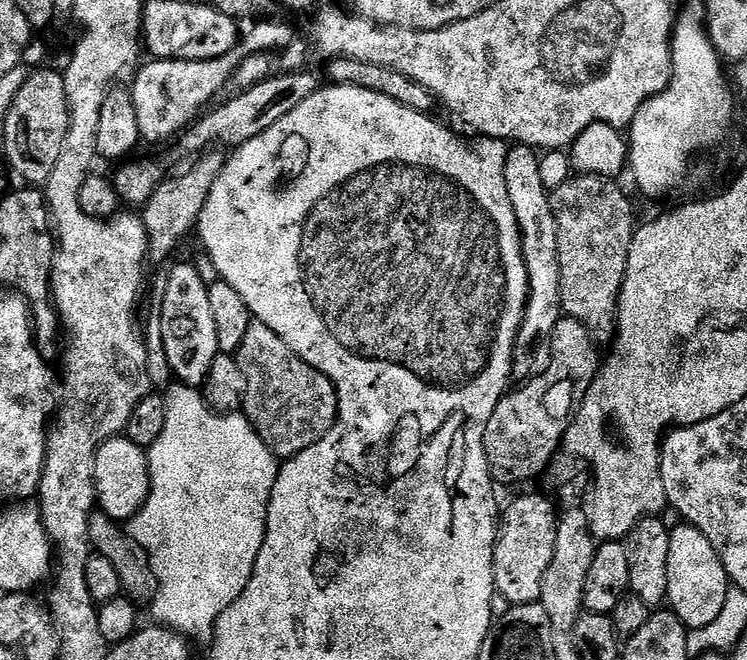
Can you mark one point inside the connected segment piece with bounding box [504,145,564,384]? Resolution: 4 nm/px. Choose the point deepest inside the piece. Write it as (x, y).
(532, 203)

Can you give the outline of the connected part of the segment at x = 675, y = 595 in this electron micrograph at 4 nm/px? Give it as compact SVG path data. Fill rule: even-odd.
M681 523L671 529L667 562L667 603L671 611L690 630L704 627L718 618L730 587L725 567L710 540L691 524Z

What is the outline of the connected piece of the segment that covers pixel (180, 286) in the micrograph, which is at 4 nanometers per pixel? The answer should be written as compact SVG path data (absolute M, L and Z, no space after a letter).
M195 263L176 264L167 273L169 285L162 304L162 340L170 370L179 383L199 389L208 376L214 358L220 352L218 330L214 330L214 313L210 310L208 284L202 282Z

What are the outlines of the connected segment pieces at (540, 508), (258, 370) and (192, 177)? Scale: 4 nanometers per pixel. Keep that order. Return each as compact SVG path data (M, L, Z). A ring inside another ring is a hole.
M520 496L508 509L503 509L502 515L498 520L498 531L496 533L496 549L494 550L494 558L492 565L494 566L494 582L496 583L496 591L502 598L508 600L509 605L518 604L535 604L539 601L542 594L542 578L546 578L546 566L550 566L550 558L554 558L554 538L556 537L556 521L558 519L557 505L552 505L544 496Z
M254 322L234 355L238 366L242 366L242 374L246 374L248 387L243 415L277 458L302 454L334 426L338 415L336 388L318 369L293 356L290 346L270 326Z
M209 150L193 159L185 172L177 176L169 175L160 183L158 190L143 205L142 219L148 235L148 259L154 265L160 264L188 235L193 235L199 225L200 215L206 206L206 198L210 198L210 190L214 190L214 182L218 182L218 174L224 169L225 153Z

